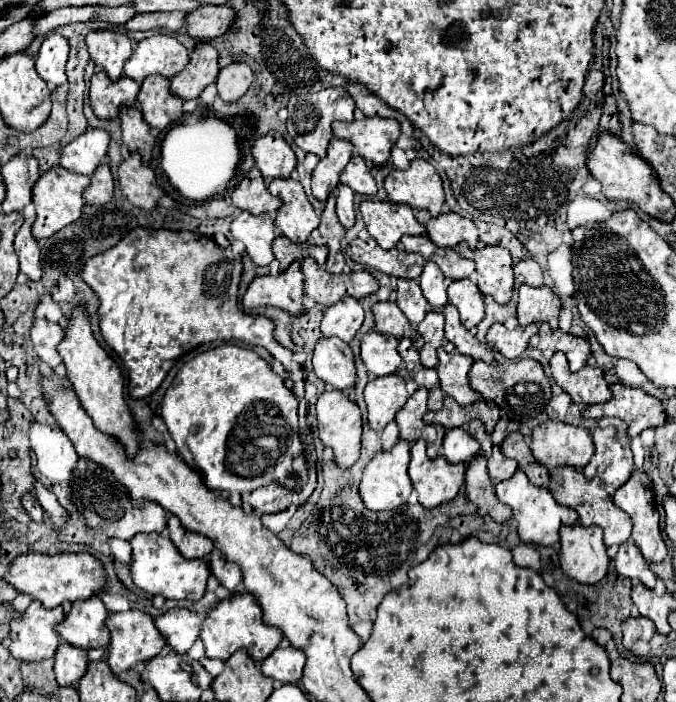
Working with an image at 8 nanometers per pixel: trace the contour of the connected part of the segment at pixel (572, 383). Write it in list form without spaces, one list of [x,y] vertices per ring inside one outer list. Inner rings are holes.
[[[555,353],[549,365],[553,371],[553,379],[565,393],[569,393],[575,405],[595,405],[607,403],[611,399],[609,383],[605,381],[603,371],[599,367],[585,365],[577,373],[571,373],[567,357],[563,353]]]

